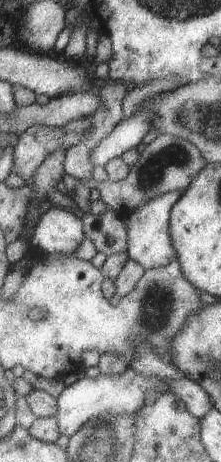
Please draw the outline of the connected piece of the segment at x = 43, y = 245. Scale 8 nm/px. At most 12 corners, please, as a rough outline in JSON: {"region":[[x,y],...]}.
{"region":[[54,207],[40,219],[33,245],[44,256],[74,256],[81,218]]}

